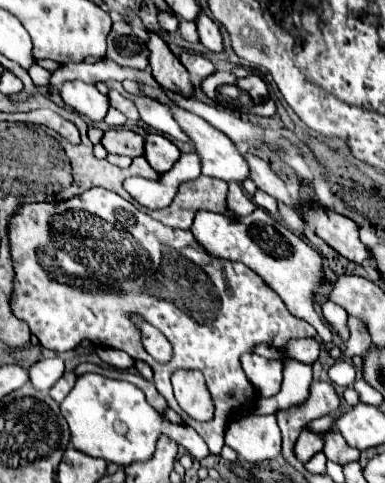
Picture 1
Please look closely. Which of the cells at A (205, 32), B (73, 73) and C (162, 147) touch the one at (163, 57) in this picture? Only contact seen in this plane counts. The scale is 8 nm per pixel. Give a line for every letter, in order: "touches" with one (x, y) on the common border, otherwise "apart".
A: apart
B: touches (152, 75)
C: apart

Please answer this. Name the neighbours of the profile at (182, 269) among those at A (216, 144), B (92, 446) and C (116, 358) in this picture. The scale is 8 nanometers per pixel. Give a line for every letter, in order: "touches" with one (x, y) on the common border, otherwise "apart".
A: apart
B: touches (199, 435)
C: touches (117, 349)

